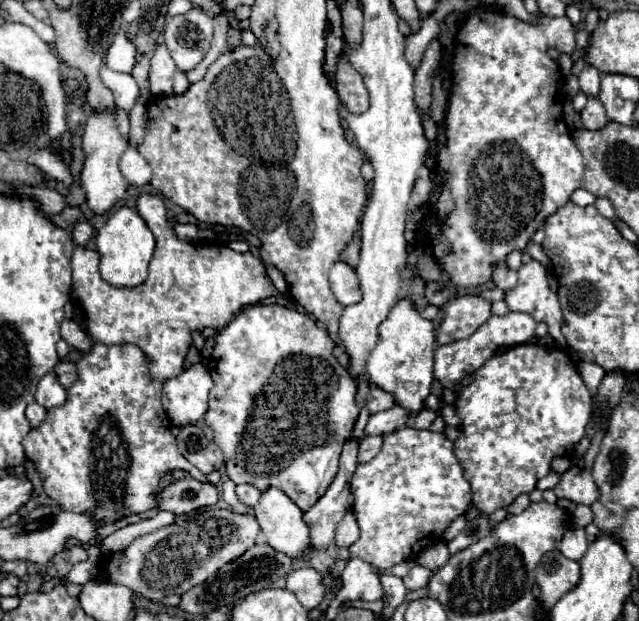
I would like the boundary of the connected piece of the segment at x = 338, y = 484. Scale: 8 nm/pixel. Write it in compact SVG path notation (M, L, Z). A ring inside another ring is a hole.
M348 439L344 443L342 455L340 455L340 469L326 493L312 505L308 513L304 513L304 521L310 527L310 539L312 547L326 549L334 541L334 531L344 513L350 509L348 497L350 497L350 479L358 465L358 439Z

